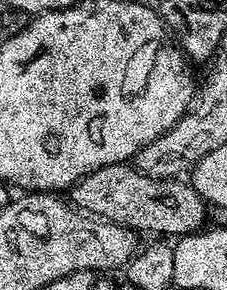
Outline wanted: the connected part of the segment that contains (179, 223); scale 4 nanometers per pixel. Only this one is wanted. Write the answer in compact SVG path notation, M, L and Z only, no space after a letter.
M130 163L100 167L100 171L88 175L74 184L73 189L69 190L68 197L75 209L101 217L103 221L111 221L117 225L133 229L139 235L154 233L150 235L161 235L166 239L177 239L185 237L187 233L197 233L199 229L207 224L206 212L208 212L208 206L200 194L195 191L193 185L182 179L168 181L152 179L148 175L141 173Z

